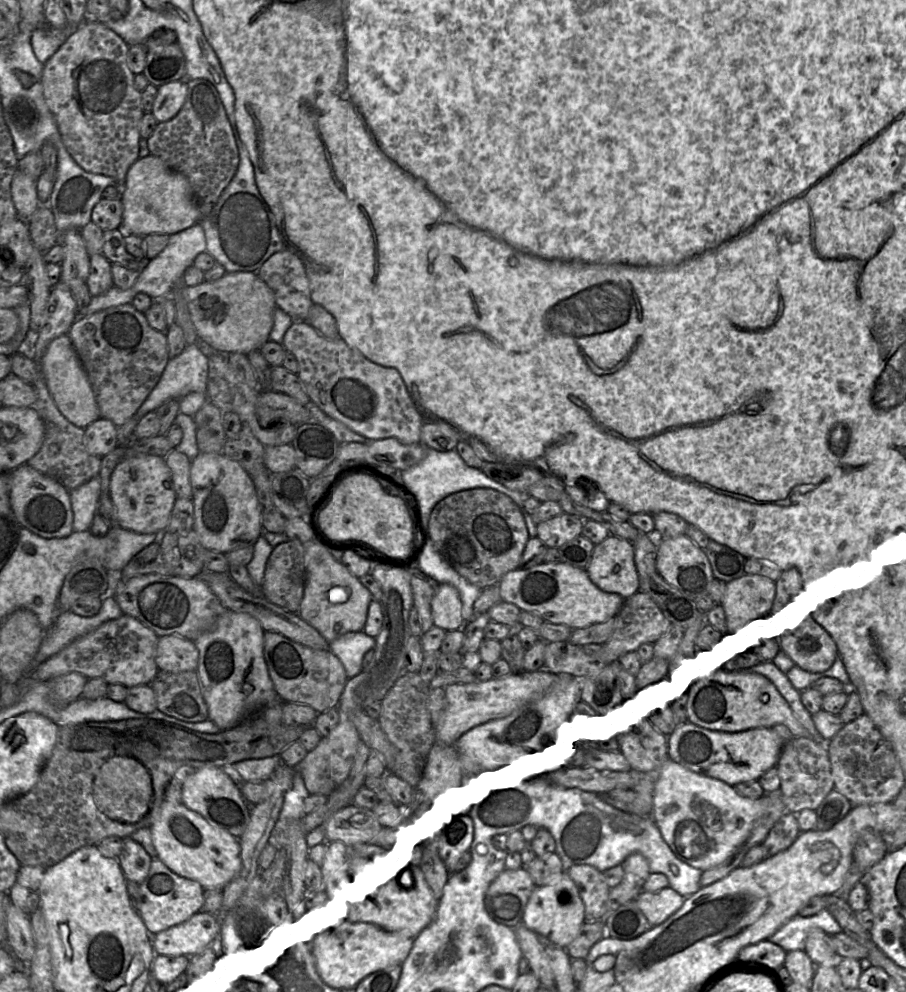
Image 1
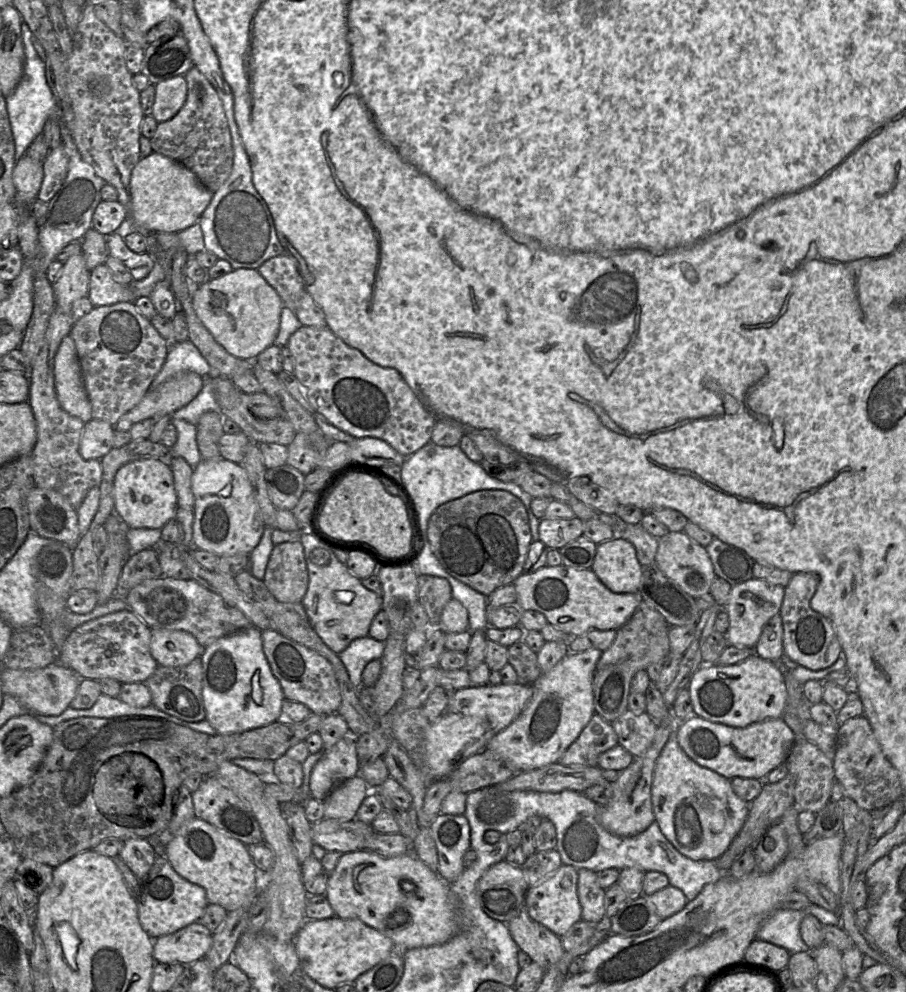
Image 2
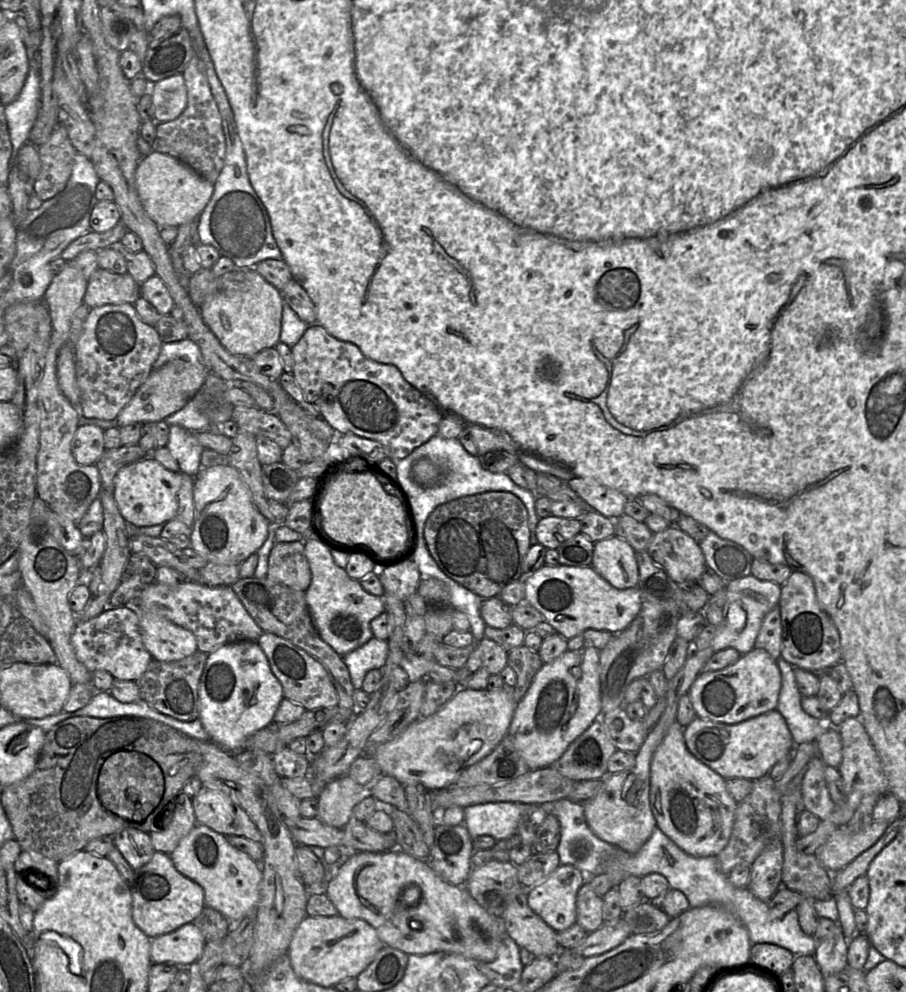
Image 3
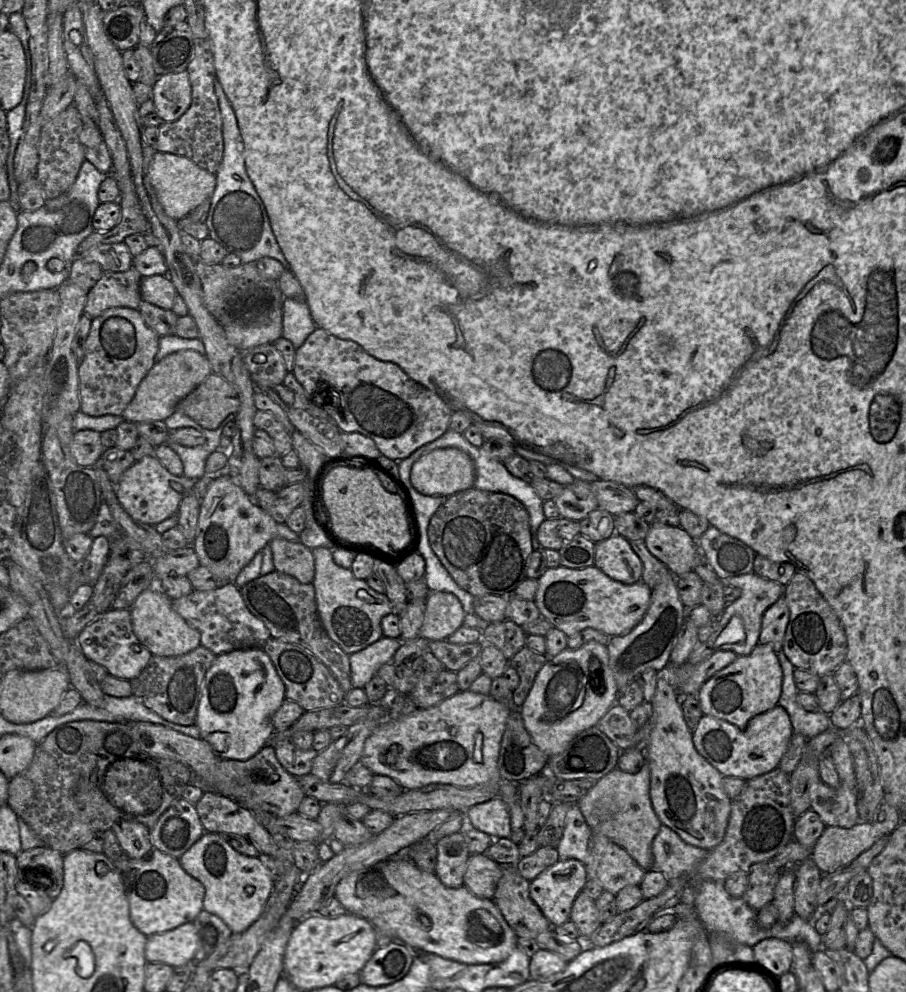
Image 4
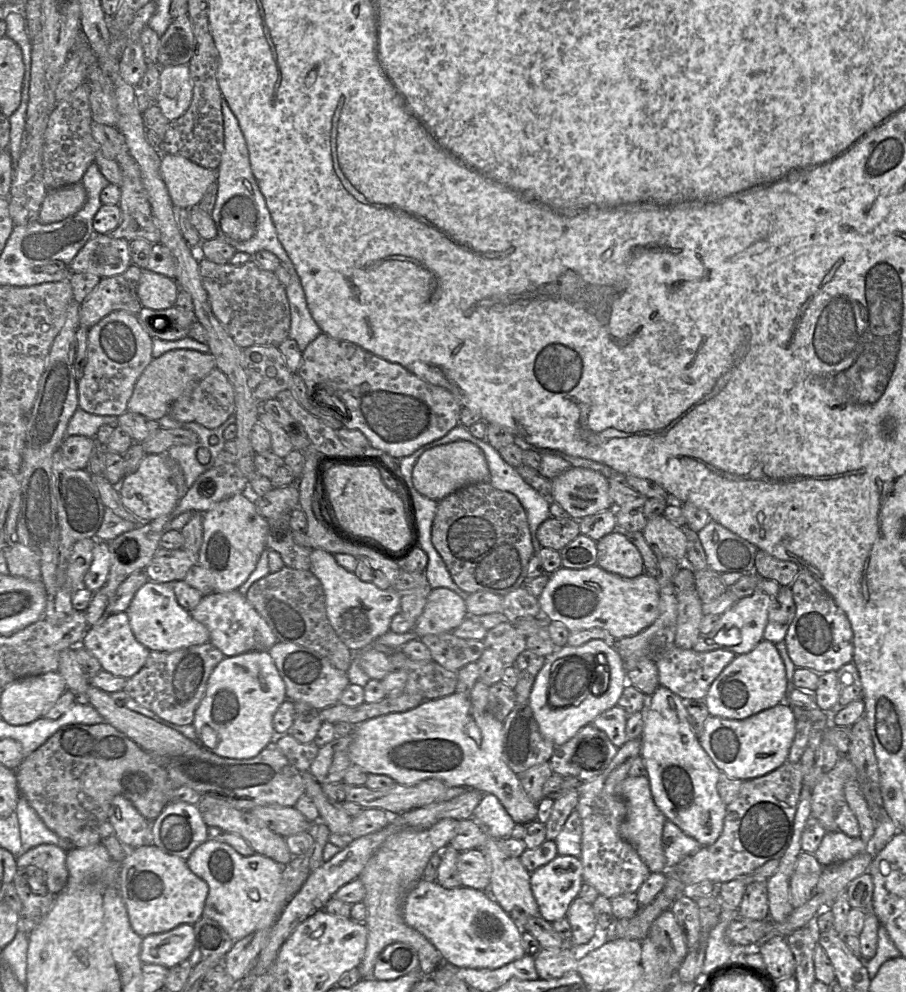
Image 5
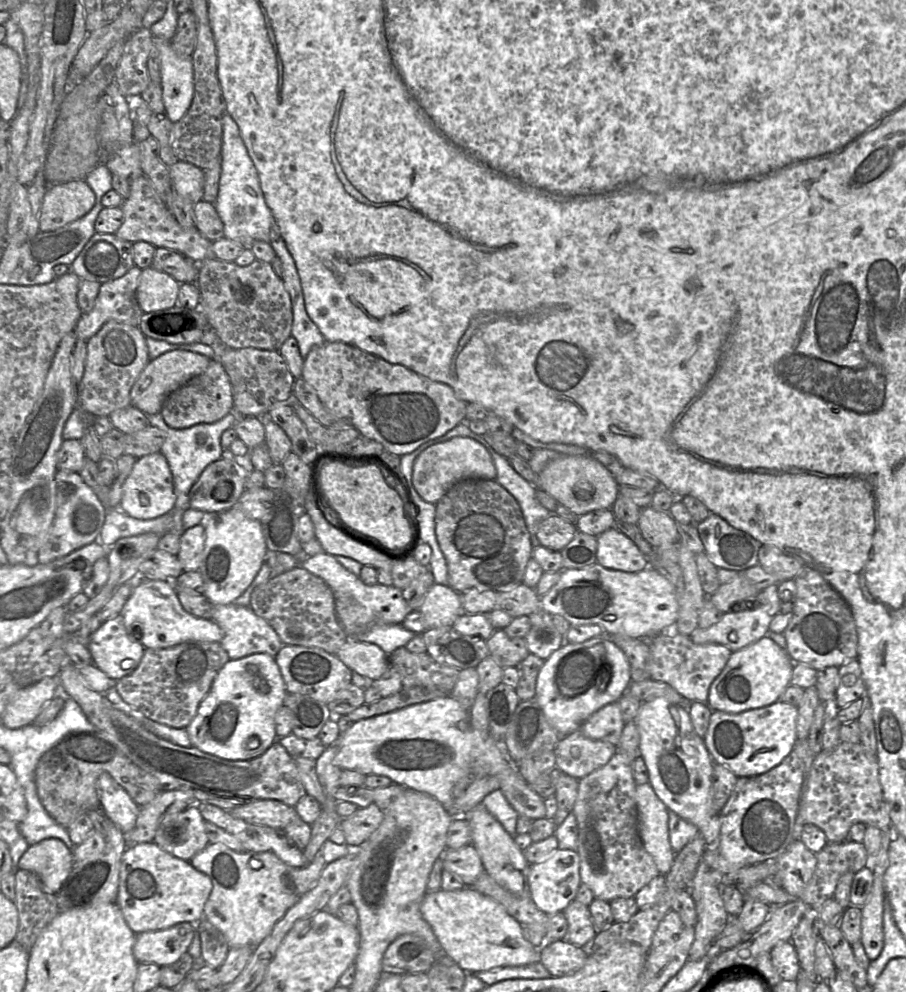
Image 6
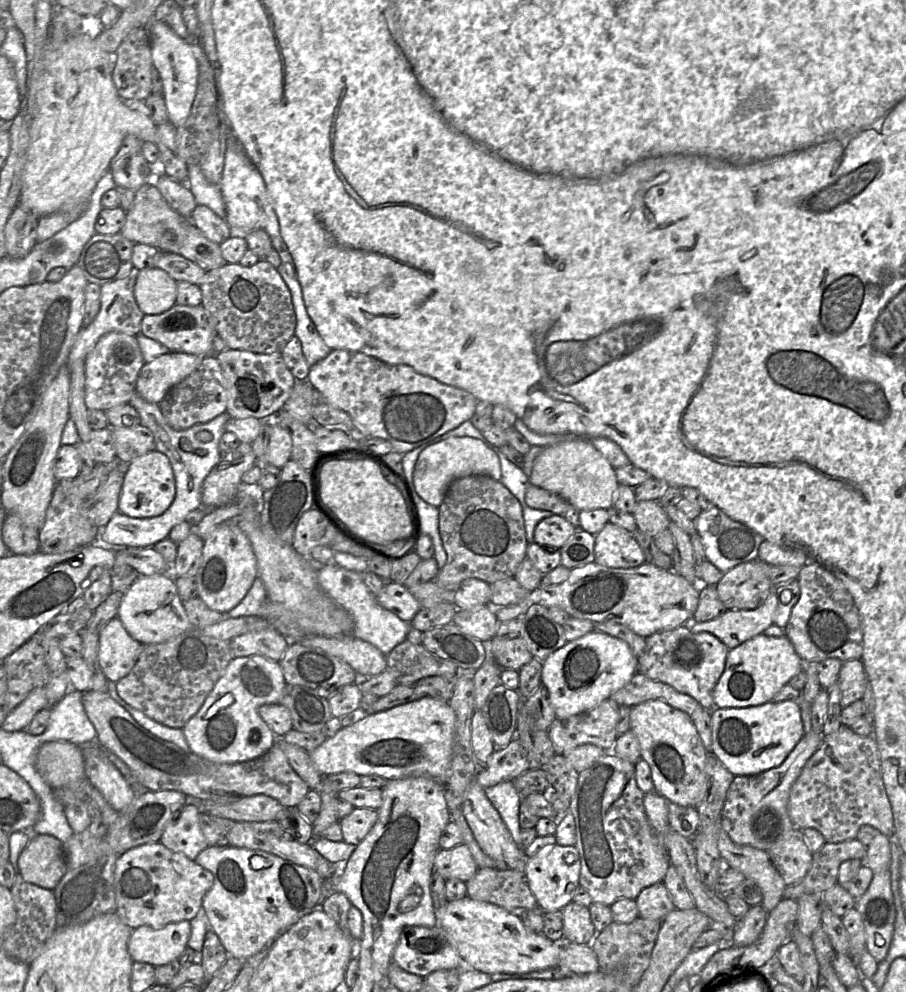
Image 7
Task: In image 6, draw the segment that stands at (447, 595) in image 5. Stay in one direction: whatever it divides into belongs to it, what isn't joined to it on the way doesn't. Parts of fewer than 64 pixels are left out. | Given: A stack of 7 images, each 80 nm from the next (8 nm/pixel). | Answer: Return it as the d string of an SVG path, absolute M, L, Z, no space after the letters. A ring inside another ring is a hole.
M434 583L419 608L428 629L452 626L463 612L460 594L449 585Z

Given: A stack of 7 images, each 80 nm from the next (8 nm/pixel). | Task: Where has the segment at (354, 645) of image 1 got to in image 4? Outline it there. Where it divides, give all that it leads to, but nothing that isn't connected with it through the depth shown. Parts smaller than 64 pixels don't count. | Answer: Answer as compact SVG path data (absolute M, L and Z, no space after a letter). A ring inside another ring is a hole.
M383 636L366 648L349 656L353 688L364 688L379 668L391 663L402 644L401 639Z

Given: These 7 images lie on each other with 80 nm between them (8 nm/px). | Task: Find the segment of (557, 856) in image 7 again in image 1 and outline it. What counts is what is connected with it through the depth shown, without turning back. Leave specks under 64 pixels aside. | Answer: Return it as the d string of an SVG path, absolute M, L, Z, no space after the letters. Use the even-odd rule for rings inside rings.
M566 871L547 884L536 886L525 907L522 924L566 948L585 922L585 906L575 882Z

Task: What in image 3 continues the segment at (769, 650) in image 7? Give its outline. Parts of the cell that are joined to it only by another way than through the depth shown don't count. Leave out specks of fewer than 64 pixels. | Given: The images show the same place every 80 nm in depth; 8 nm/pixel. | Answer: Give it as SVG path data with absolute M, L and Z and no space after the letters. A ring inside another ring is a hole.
M754 647L721 670L701 672L688 694L696 716L725 724L737 724L775 710L780 689L781 672L776 660L766 650Z

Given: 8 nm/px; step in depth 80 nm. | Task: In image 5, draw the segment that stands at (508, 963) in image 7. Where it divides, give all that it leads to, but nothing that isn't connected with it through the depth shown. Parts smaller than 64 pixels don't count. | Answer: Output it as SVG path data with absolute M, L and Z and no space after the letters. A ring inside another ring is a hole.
M424 879L408 893L404 905L405 922L423 934L440 951L444 961L459 968L497 969L526 955L521 944L522 930L486 891L460 886L446 889Z

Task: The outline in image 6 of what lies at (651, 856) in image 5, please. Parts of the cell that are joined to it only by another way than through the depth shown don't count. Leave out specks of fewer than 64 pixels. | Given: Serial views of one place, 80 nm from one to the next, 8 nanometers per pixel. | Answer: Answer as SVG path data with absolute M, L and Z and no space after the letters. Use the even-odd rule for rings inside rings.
M650 783L636 785L635 800L639 837L660 875L666 875L676 855L669 841L668 808Z

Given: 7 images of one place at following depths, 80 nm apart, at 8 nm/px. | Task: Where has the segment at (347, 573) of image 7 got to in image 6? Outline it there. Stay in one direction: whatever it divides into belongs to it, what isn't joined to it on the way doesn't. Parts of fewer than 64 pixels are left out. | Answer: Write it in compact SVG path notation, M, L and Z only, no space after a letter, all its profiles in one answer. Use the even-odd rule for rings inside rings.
M402 624L374 625L366 632L351 637L359 641L378 645L387 655L396 649L404 647L417 634L402 626Z

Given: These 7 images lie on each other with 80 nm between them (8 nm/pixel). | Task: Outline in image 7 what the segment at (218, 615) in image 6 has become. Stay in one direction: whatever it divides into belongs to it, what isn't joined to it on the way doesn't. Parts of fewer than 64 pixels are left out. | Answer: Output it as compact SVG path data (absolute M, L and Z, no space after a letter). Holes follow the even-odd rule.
M276 629L240 634L229 641L234 657L261 655L276 662L283 657L289 644L290 640Z

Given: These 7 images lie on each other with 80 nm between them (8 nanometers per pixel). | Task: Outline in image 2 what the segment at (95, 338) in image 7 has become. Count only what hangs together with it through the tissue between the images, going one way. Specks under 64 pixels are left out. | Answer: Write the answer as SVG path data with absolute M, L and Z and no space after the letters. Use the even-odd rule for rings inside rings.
M100 264L90 271L88 297L94 307L134 303L137 299L129 285L118 283L105 264Z

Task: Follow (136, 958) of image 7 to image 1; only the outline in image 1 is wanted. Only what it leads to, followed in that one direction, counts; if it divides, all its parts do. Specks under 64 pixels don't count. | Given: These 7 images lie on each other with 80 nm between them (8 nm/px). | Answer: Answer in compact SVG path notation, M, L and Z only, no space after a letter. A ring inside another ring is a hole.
M199 912L188 921L155 936L157 955L167 957L222 954L221 946L221 924L206 912Z

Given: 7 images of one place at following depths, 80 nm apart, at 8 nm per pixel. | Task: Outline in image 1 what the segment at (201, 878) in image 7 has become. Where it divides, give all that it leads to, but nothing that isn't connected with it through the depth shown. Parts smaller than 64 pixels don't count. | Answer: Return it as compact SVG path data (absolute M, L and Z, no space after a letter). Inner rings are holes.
M154 859L147 878L140 885L139 915L149 932L157 936L199 913L205 903L205 891L198 882L175 874L160 859Z

